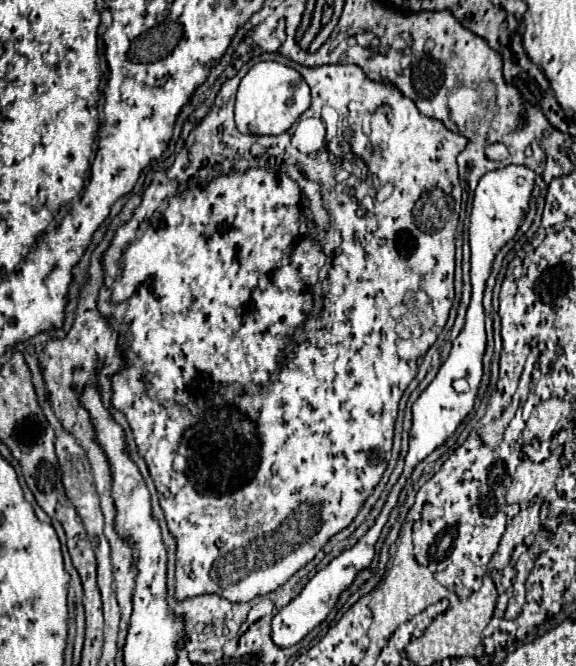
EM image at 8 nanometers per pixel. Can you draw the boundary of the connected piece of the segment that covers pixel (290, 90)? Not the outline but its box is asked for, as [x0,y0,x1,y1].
[235,62,309,136]

